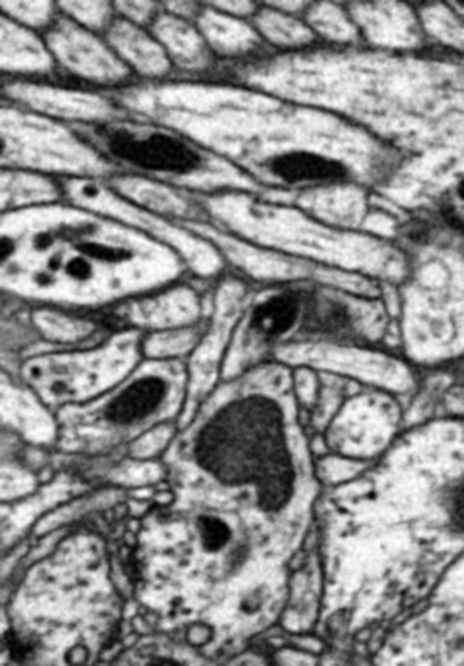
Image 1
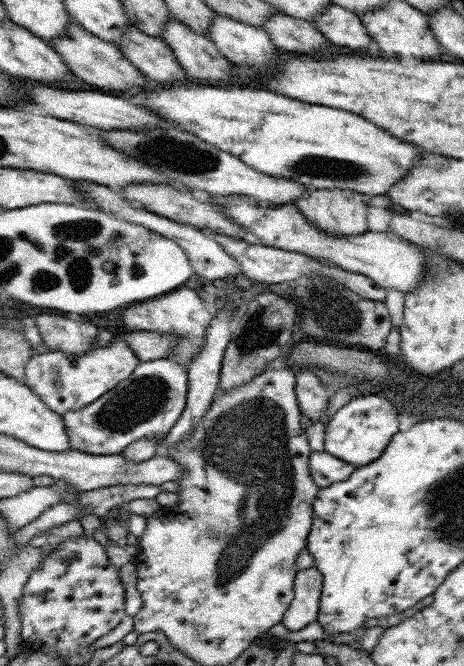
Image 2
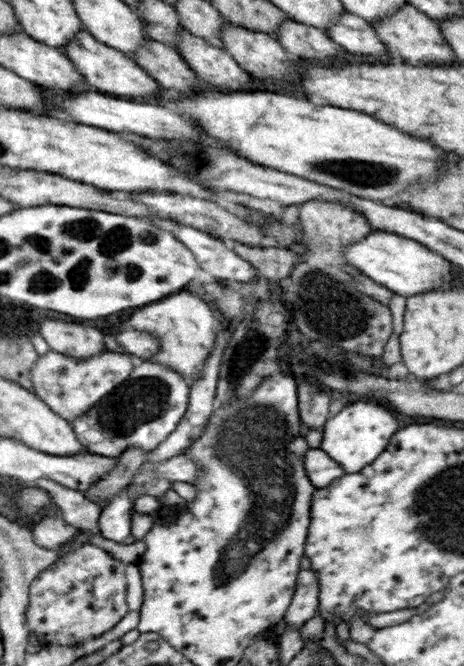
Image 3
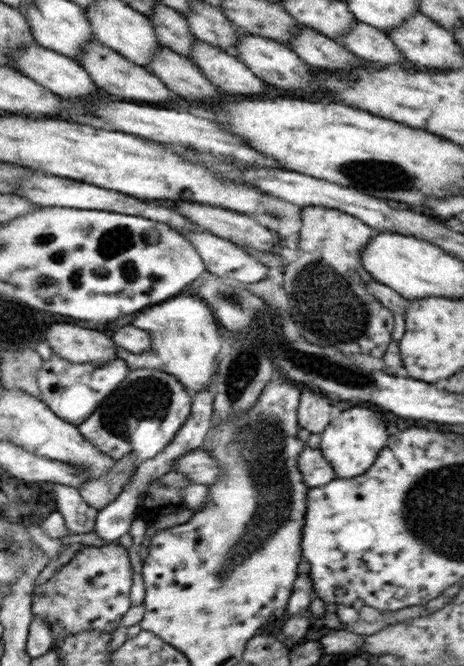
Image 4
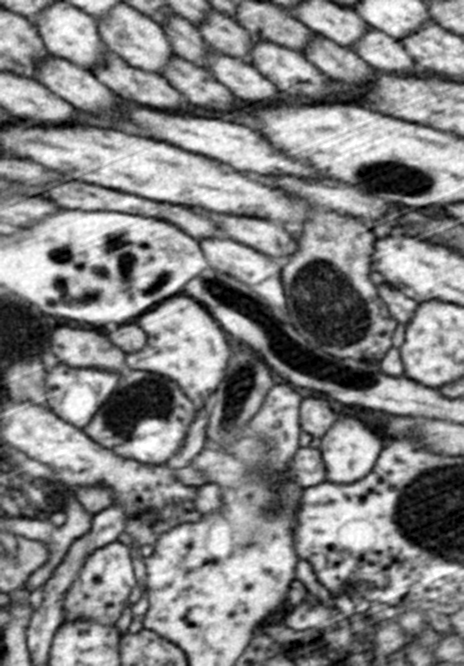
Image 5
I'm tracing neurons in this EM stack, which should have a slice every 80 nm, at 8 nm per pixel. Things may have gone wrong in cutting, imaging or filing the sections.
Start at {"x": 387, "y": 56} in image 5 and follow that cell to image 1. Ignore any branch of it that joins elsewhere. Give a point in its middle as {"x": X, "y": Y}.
{"x": 329, "y": 21}

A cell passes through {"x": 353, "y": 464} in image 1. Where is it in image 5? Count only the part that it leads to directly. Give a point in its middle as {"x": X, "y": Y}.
{"x": 308, "y": 469}

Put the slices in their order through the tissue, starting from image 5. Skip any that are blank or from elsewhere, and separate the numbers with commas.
5, 4, 3, 2, 1

